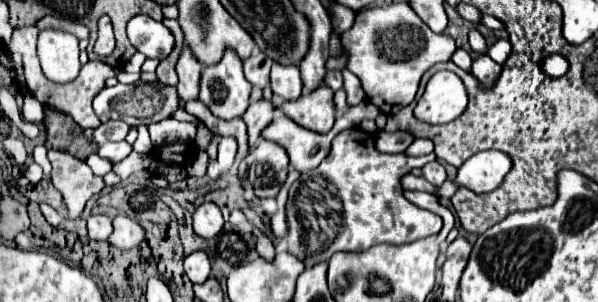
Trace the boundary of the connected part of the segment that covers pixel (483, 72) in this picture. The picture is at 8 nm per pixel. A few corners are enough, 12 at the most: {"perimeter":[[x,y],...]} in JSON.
{"perimeter":[[479,55],[469,73],[479,89],[491,89],[501,65],[489,55]]}

